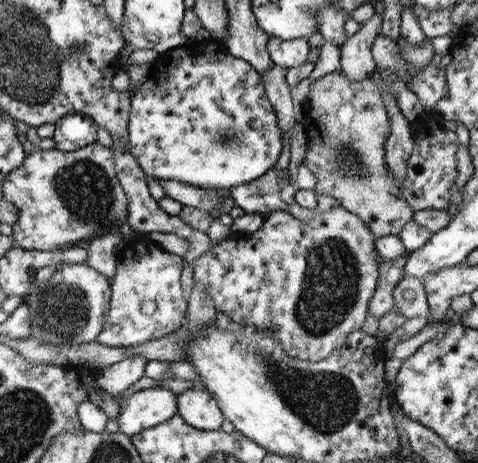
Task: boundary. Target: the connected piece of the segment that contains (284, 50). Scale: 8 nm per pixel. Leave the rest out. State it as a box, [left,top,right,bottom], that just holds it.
[266,37,311,69]

